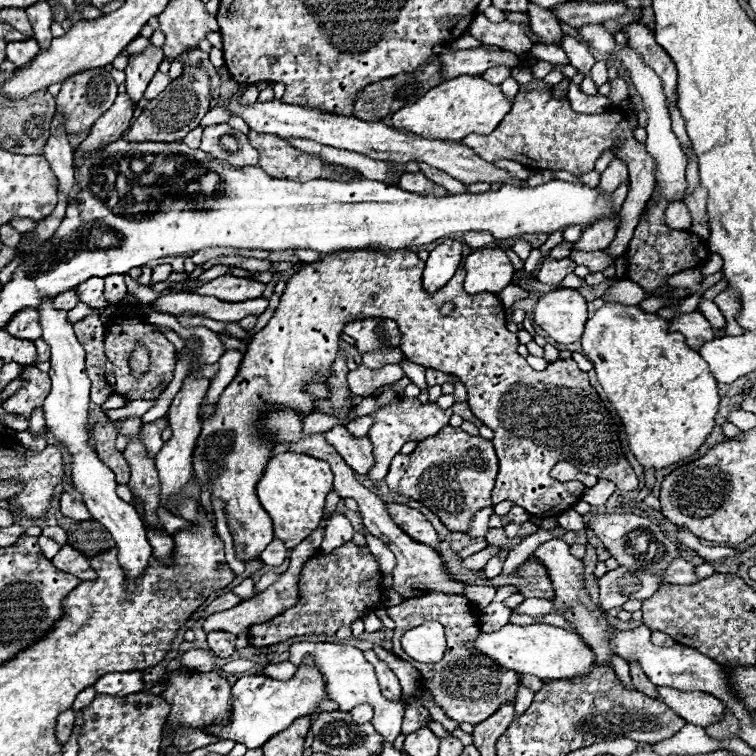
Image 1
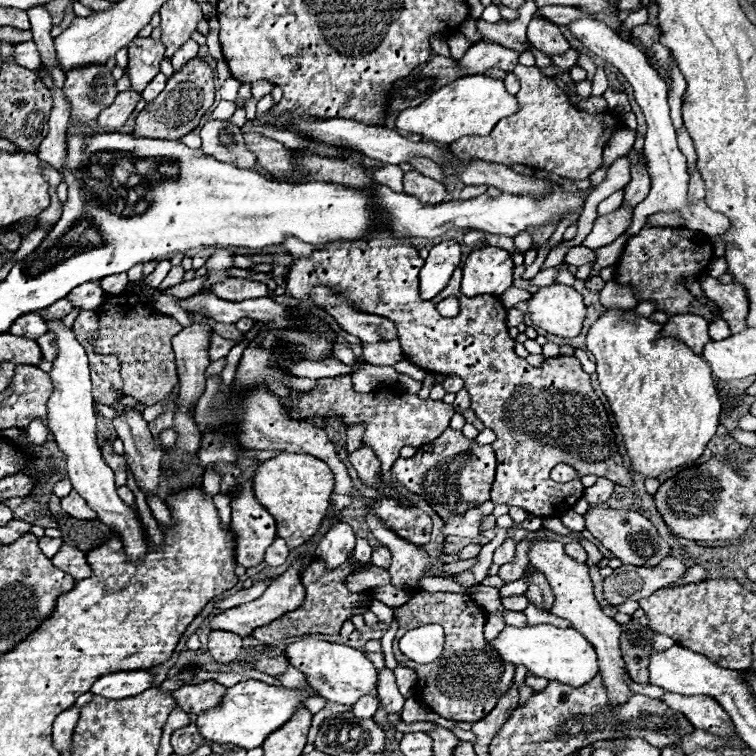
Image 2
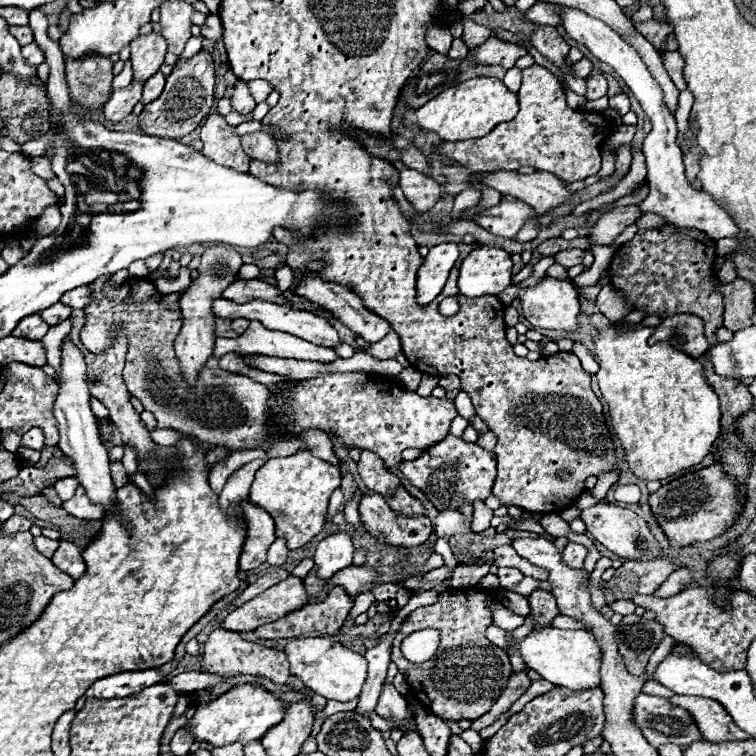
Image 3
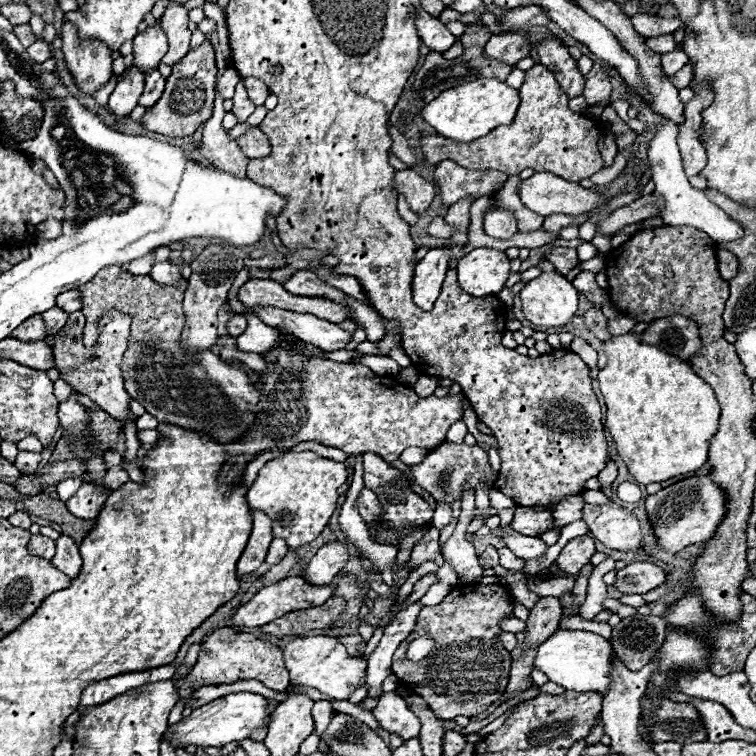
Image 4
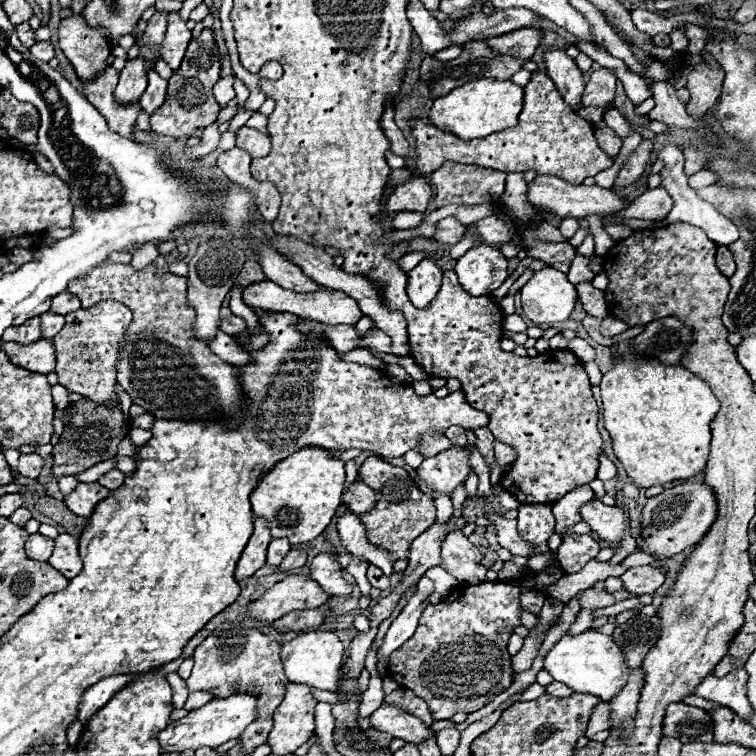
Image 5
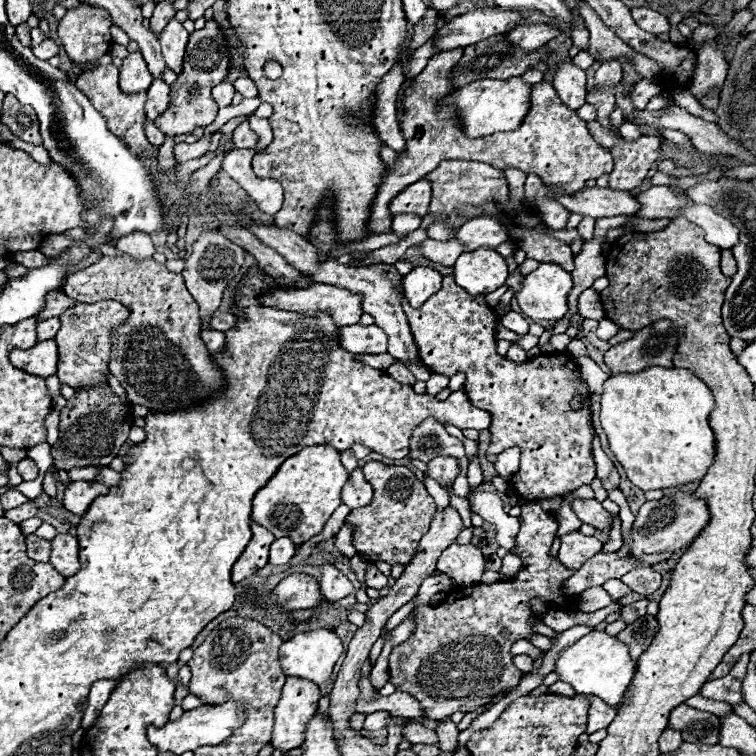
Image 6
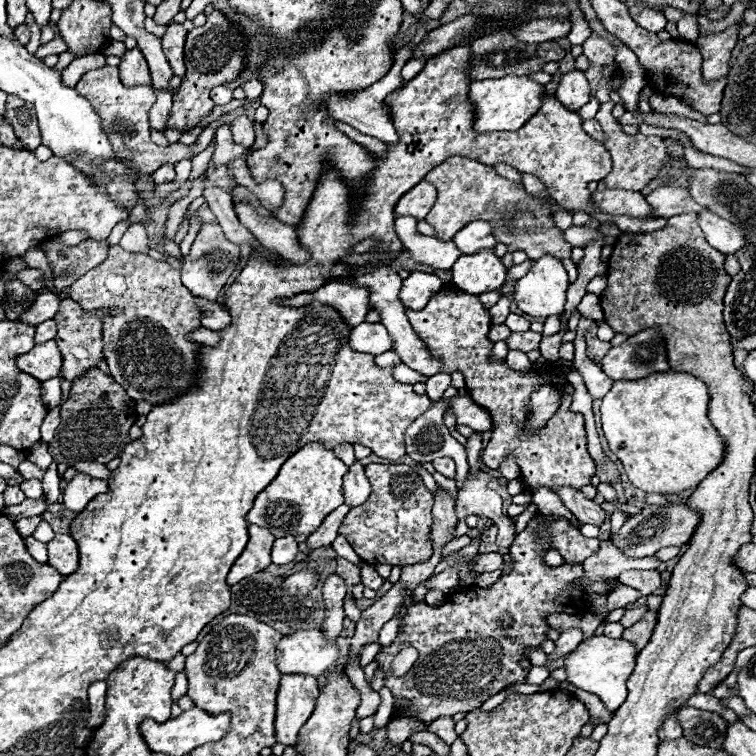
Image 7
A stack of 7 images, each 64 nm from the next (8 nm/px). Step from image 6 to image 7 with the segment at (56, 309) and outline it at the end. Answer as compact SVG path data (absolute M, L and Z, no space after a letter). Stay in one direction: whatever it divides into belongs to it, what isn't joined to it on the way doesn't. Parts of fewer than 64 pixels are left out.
M44 292L44 294L36 296L32 308L28 308L28 312L24 312L24 316L20 316L20 322L36 326L44 320L54 318L56 310L58 310L58 296L52 292Z

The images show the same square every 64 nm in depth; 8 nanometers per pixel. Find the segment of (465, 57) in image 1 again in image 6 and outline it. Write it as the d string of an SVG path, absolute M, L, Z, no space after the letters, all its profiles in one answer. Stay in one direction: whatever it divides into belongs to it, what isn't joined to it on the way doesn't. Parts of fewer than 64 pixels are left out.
M524 24L520 28L512 28L508 32L508 40L518 48L524 48L526 52L532 52L542 48L548 40L556 38L558 34L562 34L560 28L552 24Z

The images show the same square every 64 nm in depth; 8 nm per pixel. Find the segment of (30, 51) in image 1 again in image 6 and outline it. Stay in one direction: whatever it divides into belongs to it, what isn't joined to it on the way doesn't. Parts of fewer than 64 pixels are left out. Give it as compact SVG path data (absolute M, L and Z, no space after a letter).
M44 40L40 46L32 48L32 52L34 52L40 60L48 60L48 58L56 56L58 50L60 50L60 46L58 46L54 40Z

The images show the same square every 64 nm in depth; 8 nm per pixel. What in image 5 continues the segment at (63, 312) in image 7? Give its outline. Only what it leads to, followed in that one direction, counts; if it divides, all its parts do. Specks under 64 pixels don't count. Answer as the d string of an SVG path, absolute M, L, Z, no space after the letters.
M100 302L100 306L108 306L108 312L104 312L104 320L100 320L100 308L80 308L76 312L66 314L64 328L52 338L56 346L56 374L58 382L66 386L72 392L78 392L82 396L88 396L90 400L96 400L100 404L118 402L118 396L114 392L116 386L116 356L120 336L126 334L126 328L132 320L132 312L124 304L116 302Z

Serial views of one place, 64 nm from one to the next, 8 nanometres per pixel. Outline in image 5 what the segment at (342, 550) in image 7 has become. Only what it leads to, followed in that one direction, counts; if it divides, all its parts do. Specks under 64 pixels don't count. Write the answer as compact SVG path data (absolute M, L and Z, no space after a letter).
M350 512L350 516L338 520L338 534L340 534L340 542L348 550L348 554L366 558L368 562L378 566L387 577L394 573L393 562L390 562L390 556L384 550L380 552L378 548L374 548L374 546L370 546L366 542L364 524L358 520L356 514Z

